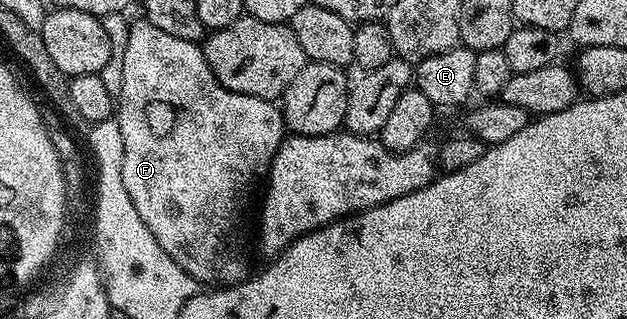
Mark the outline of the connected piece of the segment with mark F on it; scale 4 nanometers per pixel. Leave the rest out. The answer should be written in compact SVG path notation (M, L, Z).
M137 19L138 22L129 23L128 37L126 38L126 54L122 58L122 90L118 97L118 119L122 130L122 182L126 186L126 194L130 194L130 202L134 202L134 210L142 217L142 222L154 234L158 246L186 270L186 274L193 276L204 286L228 286L241 279L244 264L238 253L232 249L232 231L236 228L236 215L240 212L240 199L248 192L248 187L256 179L263 177L272 165L274 154L286 135L284 113L271 100L254 98L250 94L238 94L234 90L226 90L214 78L210 66L204 57L204 49L200 44L191 44L182 38L173 38L158 30L158 26L150 26L146 19Z

